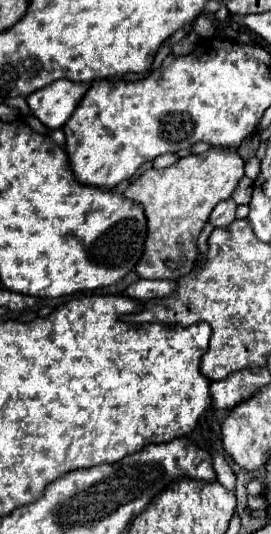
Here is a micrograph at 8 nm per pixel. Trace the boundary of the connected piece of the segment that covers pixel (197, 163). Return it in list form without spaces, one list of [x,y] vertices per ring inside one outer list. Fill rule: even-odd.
[[[214,146],[202,154],[190,154],[180,158],[176,164],[162,168],[162,170],[146,170],[136,182],[132,182],[126,188],[126,196],[130,200],[136,200],[144,206],[144,212],[148,216],[148,240],[146,240],[146,252],[140,258],[140,264],[136,266],[136,272],[140,278],[178,278],[178,276],[186,276],[192,272],[196,260],[198,260],[198,234],[202,232],[210,212],[214,210],[214,206],[222,200],[228,200],[234,192],[234,188],[238,186],[238,182],[244,178],[244,166],[246,160],[238,154],[238,148],[222,148],[222,146]],[[168,262],[174,262],[176,268],[170,268]]]

